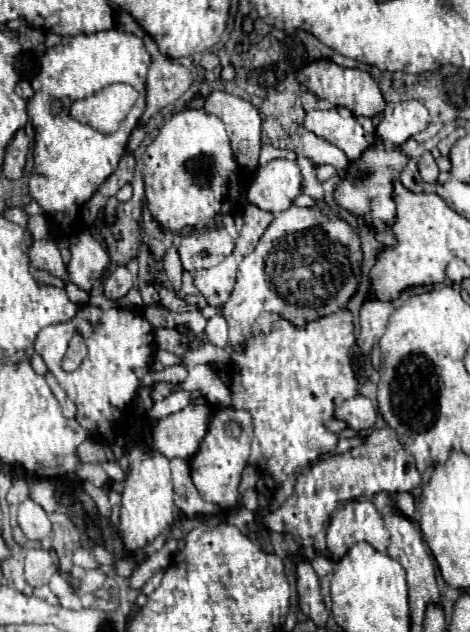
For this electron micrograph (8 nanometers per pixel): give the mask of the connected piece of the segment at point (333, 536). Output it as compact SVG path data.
M350 500L332 516L332 522L328 526L326 544L328 554L334 562L338 562L344 552L348 552L348 548L352 548L356 542L368 542L378 552L386 552L390 542L382 514L368 500Z

